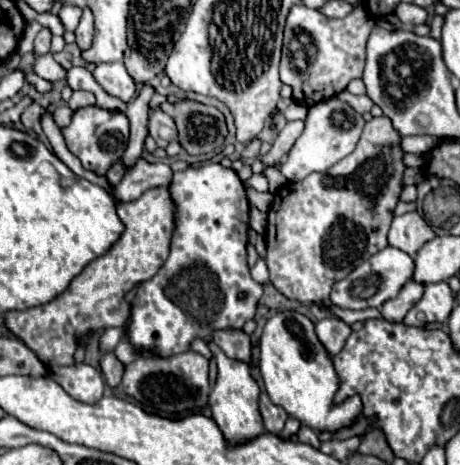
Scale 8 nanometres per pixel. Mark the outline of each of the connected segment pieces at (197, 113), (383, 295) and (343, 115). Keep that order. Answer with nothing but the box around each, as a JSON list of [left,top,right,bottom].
[[160,100,228,156],[330,248,414,310],[280,98,364,182]]

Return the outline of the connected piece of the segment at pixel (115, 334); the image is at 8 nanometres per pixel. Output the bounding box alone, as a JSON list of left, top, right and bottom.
[100,328,122,352]

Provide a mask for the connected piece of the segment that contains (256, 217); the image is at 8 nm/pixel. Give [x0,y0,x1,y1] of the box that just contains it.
[248,206,267,234]

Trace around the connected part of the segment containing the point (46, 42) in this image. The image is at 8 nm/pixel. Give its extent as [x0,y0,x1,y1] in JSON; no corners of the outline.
[34,28,52,54]

